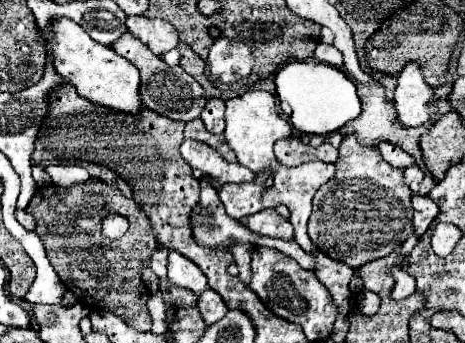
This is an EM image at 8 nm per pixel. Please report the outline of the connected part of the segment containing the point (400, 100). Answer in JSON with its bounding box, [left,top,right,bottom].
[394,62,440,128]

